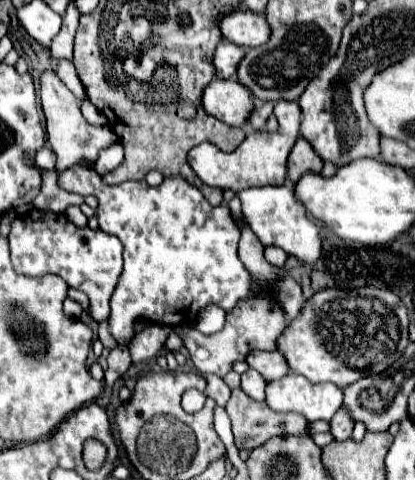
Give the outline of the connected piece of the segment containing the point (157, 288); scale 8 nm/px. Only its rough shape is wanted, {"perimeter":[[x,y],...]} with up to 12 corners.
{"perimeter":[[57,172],[99,200],[123,244],[109,332],[183,326],[249,298],[227,204],[183,178],[109,186]]}

